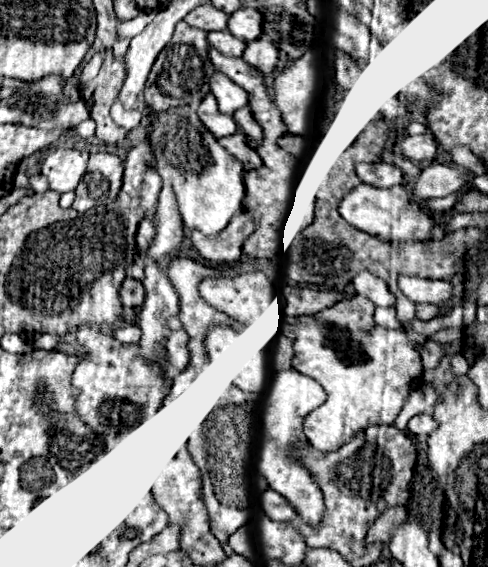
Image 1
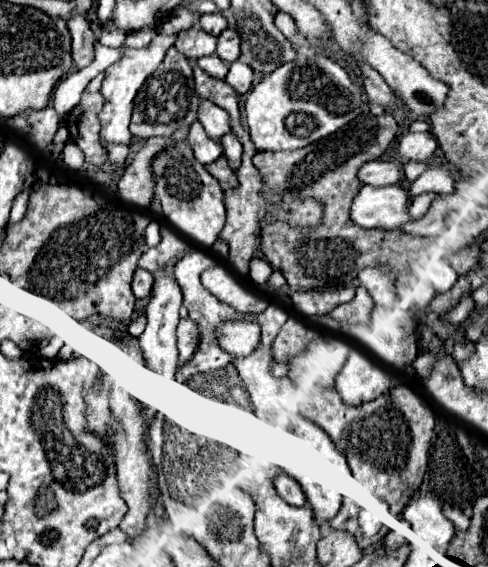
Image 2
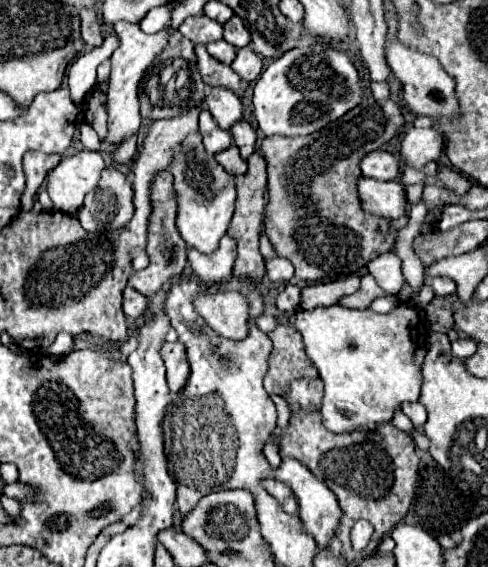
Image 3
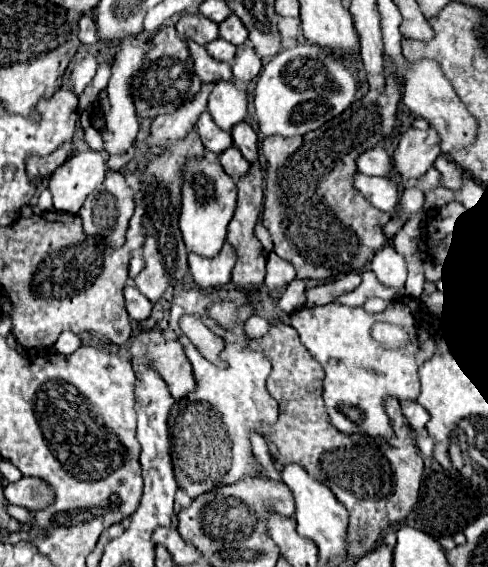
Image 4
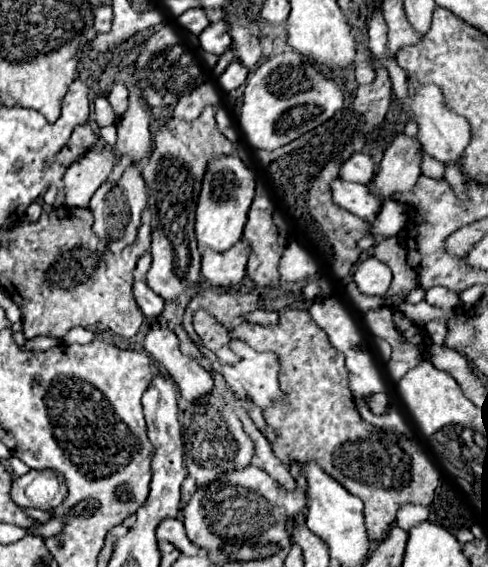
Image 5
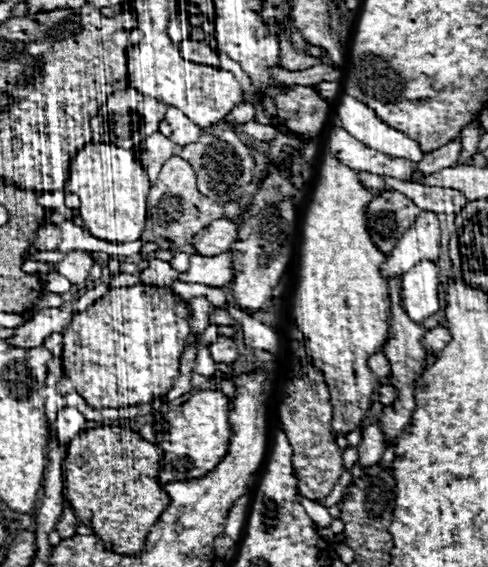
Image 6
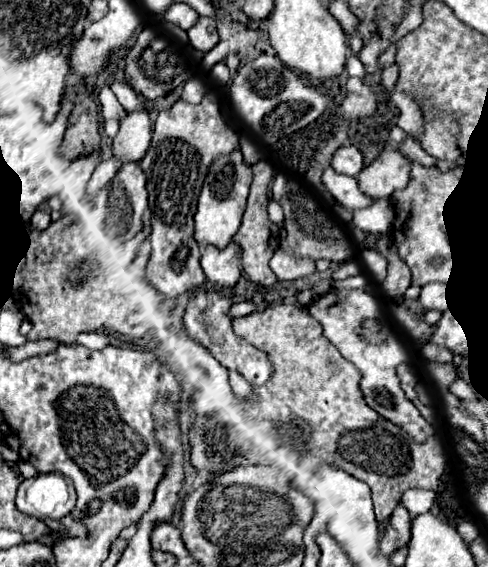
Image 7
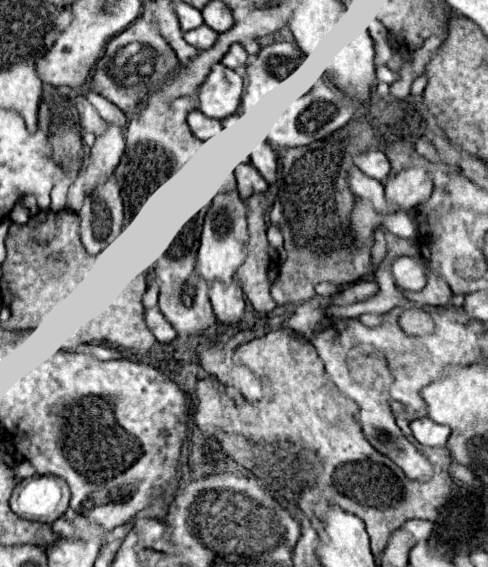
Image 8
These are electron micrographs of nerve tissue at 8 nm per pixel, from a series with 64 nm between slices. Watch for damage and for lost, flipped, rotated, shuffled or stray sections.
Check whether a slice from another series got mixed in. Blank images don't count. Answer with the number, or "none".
6

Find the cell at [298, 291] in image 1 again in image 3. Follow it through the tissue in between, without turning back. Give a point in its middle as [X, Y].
[313, 296]

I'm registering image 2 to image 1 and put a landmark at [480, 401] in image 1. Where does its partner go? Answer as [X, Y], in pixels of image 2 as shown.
[466, 397]

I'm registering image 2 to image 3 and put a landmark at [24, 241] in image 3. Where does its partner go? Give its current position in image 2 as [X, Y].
[37, 218]

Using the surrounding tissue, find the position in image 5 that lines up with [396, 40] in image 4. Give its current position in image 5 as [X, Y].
[389, 45]

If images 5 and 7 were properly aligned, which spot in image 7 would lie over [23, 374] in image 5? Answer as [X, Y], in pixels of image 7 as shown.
[28, 380]

